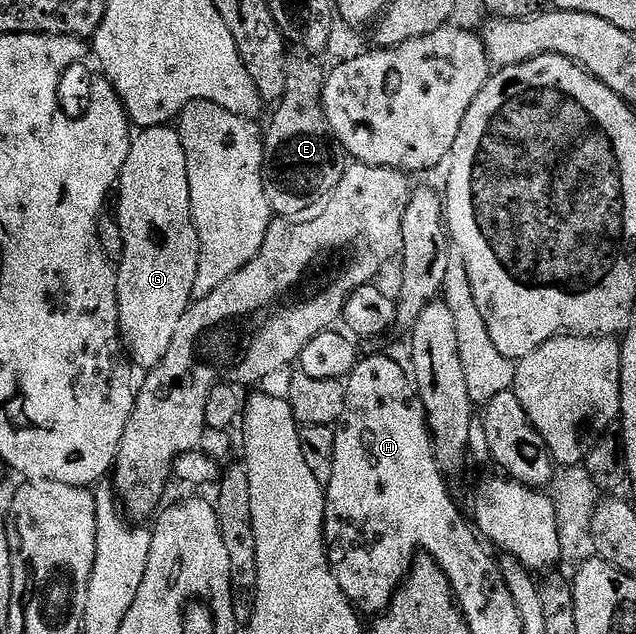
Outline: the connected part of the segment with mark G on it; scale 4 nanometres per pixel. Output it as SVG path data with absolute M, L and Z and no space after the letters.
M173 125L147 126L141 132L133 135L128 152L128 160L124 164L122 174L116 183L116 198L118 194L118 212L116 219L123 236L123 254L116 262L118 276L118 332L122 335L122 345L133 365L139 371L149 372L155 370L164 360L168 348L172 345L172 336L176 336L176 328L180 328L180 320L184 312L196 298L194 285L196 284L196 272L198 271L198 234L194 231L194 217L190 214L190 189L188 188L188 160L184 152L184 144L180 140L177 129Z

